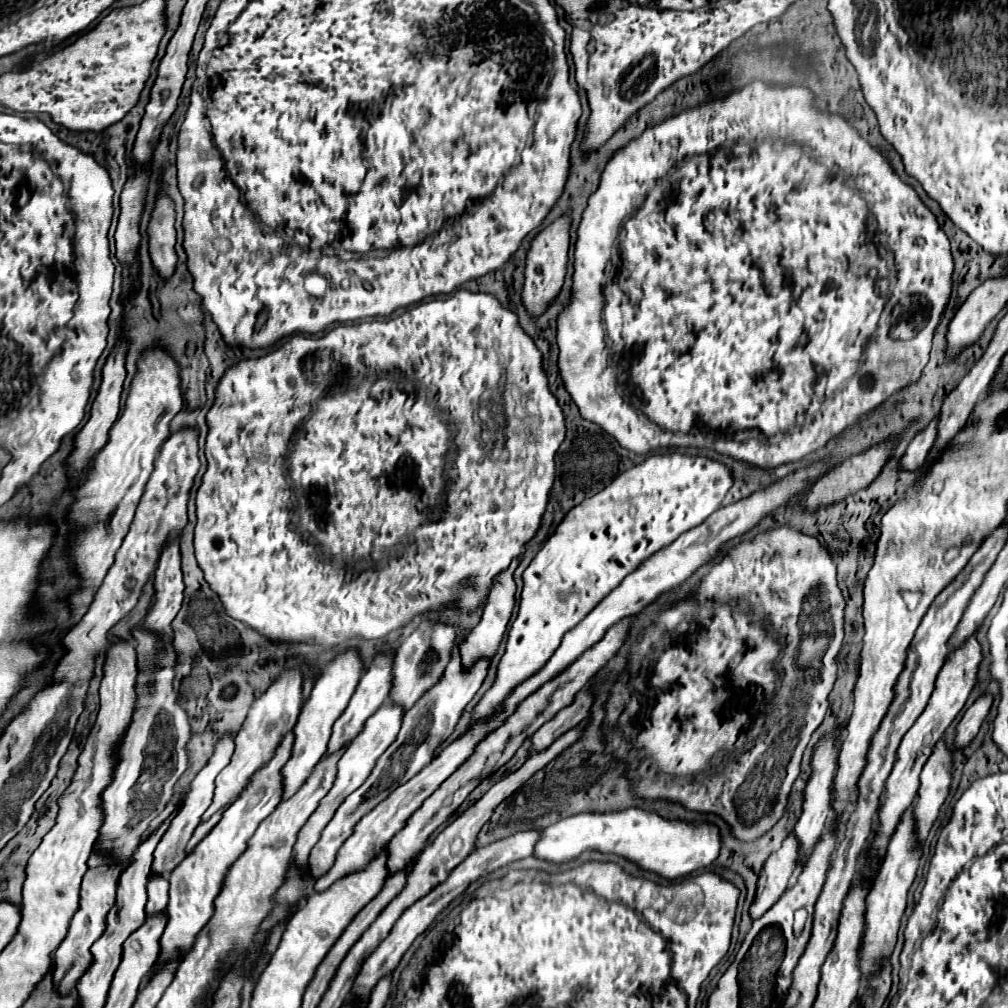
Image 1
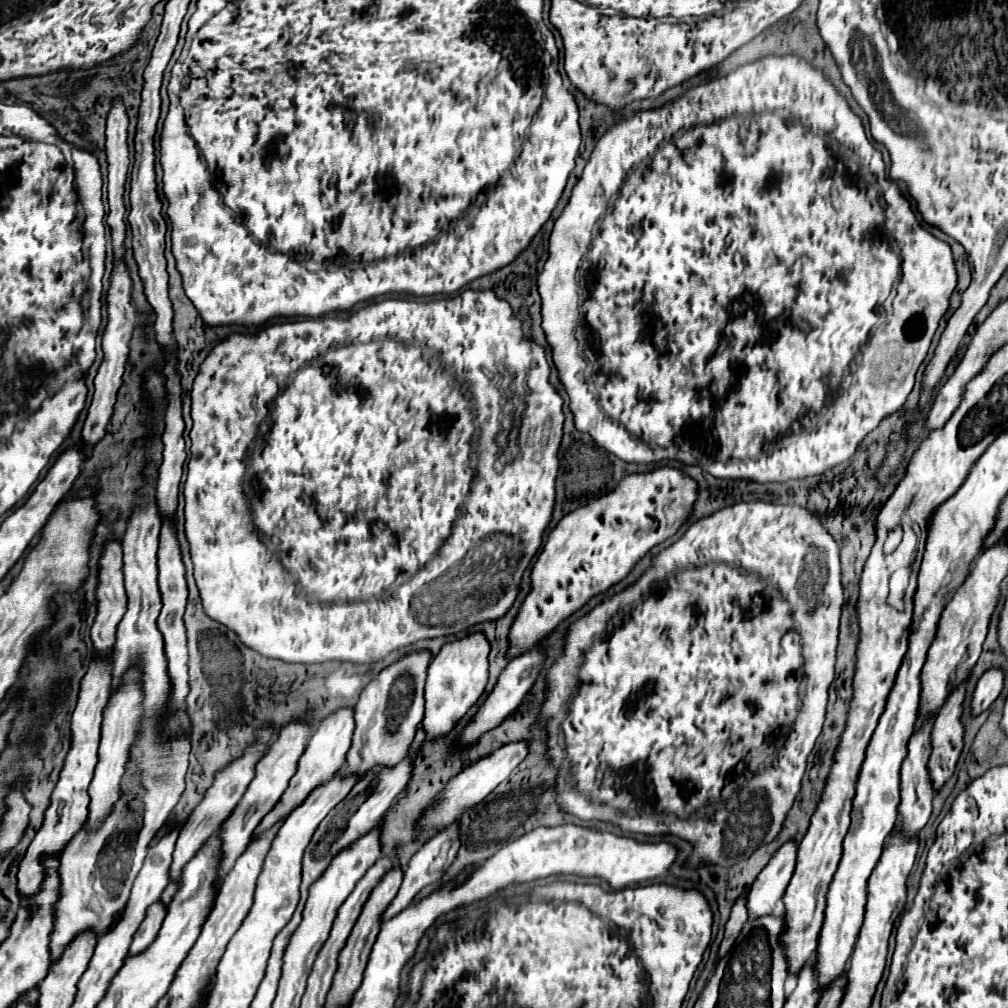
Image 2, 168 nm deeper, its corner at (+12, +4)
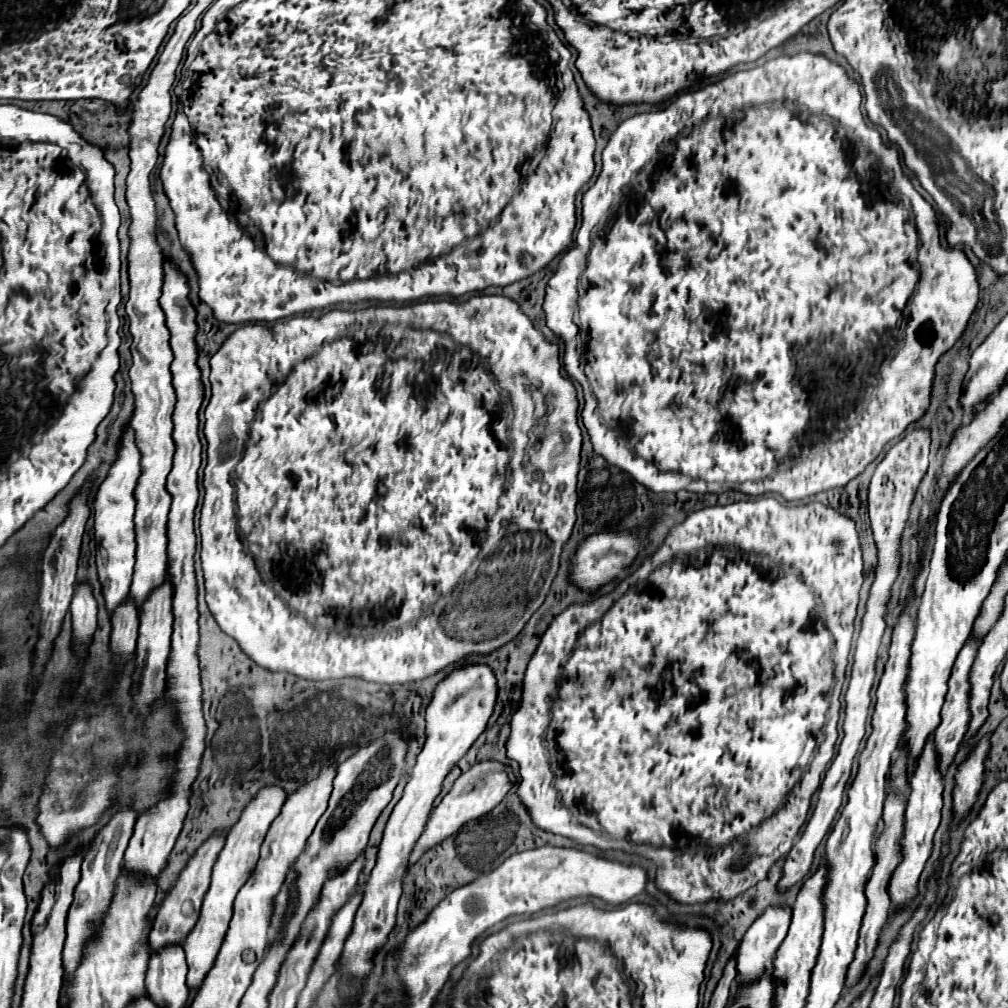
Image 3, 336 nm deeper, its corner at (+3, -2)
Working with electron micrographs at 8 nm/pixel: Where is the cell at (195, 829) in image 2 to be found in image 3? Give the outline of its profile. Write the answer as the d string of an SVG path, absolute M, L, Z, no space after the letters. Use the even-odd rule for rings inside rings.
M226 831L210 835L196 849L192 859L186 863L184 871L180 873L180 879L176 879L174 887L166 895L166 899L164 899L164 903L162 903L158 915L156 915L154 927L150 931L150 947L152 949L160 949L160 947L164 947L168 943L182 943L186 939L186 935L190 933L190 929L196 925L198 913L200 913L200 905L202 905L202 897L206 895L208 885L210 885L210 871L212 871L212 865L214 865L218 853L224 847L224 839L226 839Z

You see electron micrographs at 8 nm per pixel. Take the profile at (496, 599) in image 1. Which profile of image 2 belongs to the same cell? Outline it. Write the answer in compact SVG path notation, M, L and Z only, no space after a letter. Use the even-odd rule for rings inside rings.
M481 633L457 639L455 643L443 645L437 657L427 667L425 679L425 717L421 721L425 739L435 741L447 737L447 733L467 715L467 711L479 701L485 691L489 677L489 643Z

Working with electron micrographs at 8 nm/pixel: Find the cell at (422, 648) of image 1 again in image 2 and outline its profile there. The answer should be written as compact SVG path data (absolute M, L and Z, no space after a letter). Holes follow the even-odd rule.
M427 651L413 653L401 661L383 669L361 693L355 705L355 731L353 743L347 751L347 763L343 775L355 775L361 781L373 767L395 767L401 763L409 745L417 733L417 725L423 719L423 685L427 677L427 665L431 655Z

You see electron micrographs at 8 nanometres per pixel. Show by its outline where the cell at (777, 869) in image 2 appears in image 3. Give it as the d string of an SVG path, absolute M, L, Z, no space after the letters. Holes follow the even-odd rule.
M772 905L750 925L738 947L738 985L754 981L774 957L776 949L786 937L792 909L786 905Z

